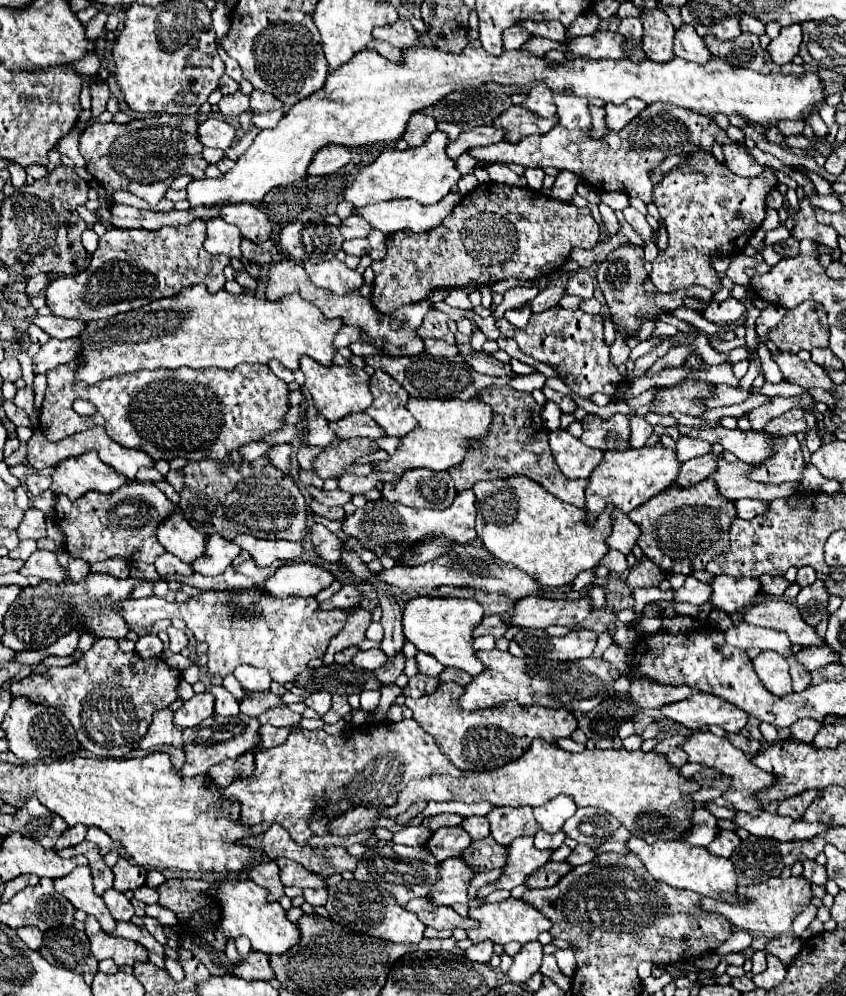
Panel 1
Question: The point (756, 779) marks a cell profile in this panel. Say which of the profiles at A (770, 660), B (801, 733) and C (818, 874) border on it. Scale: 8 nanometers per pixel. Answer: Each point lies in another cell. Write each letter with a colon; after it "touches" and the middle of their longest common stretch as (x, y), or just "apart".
A: apart
B: apart
C: apart

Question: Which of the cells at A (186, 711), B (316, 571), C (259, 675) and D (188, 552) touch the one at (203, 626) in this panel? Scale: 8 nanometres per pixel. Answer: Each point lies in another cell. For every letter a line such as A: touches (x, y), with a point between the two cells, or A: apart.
A: apart
B: touches (283, 596)
C: touches (254, 666)
D: apart

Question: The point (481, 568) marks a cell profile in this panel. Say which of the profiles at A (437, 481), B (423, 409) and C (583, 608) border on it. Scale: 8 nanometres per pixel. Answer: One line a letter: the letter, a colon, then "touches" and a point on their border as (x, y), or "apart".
A: apart
B: apart
C: touches (528, 596)

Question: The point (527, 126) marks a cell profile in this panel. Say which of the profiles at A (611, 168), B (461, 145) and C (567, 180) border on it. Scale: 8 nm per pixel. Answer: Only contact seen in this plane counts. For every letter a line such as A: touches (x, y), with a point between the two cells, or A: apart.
A: touches (536, 133)
B: touches (502, 128)
C: apart

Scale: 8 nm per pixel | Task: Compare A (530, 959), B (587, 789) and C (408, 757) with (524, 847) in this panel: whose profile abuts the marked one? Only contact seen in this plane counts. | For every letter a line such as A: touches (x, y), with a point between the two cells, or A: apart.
A: apart
B: apart
C: apart

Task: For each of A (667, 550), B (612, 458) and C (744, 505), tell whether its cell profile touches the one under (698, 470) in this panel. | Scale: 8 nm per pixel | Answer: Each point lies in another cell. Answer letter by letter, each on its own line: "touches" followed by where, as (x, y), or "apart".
A: touches (692, 484)
B: touches (678, 474)
C: apart

